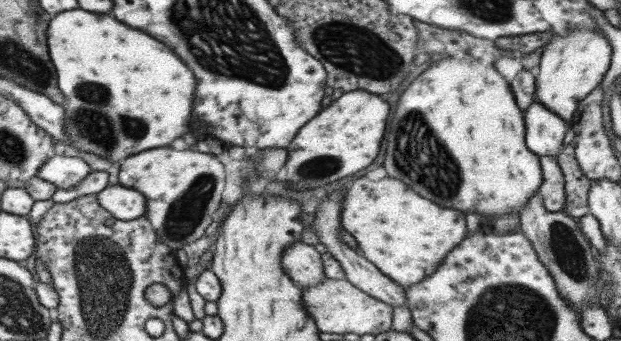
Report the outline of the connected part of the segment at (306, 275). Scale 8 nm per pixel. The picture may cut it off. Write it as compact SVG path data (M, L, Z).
M301 241L286 249L282 257L282 268L300 287L318 286L327 279L322 255L313 246Z

